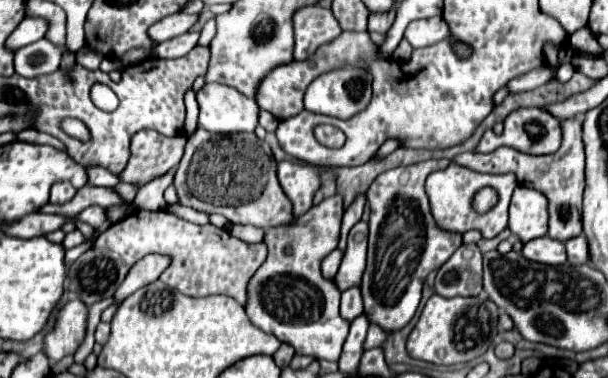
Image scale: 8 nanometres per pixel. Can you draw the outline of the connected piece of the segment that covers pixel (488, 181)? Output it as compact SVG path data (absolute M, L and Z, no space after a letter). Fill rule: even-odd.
M451 162L445 170L431 172L425 182L425 190L427 190L429 202L431 202L431 212L441 228L451 230L451 232L467 232L467 230L475 228L483 234L483 238L493 238L503 228L507 228L507 208L509 208L509 200L511 200L515 186L517 186L517 180L511 174L479 174L475 170L459 166L455 162ZM483 186L495 188L499 192L499 202L487 214L477 214L471 208L471 198Z

